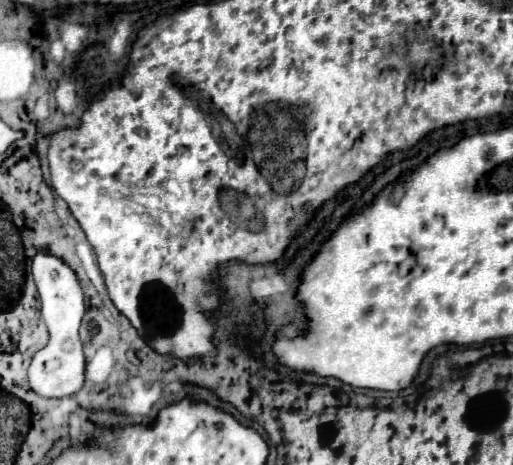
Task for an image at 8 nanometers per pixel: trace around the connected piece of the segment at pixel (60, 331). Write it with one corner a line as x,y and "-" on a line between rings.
38,252
32,258
32,276
38,286
42,316
50,332
50,342
46,344
46,348
36,352
28,368
30,388
44,398
64,398
76,394
84,386
84,352
78,338
78,328
86,312
84,292
76,272
64,260
46,252

